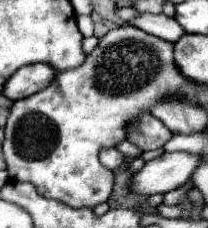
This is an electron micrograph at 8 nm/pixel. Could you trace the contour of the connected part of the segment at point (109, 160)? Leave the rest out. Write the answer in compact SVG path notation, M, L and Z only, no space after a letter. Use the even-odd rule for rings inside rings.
M104 149L100 153L100 161L102 161L102 165L110 167L112 171L116 171L122 165L126 165L126 157L118 149Z

